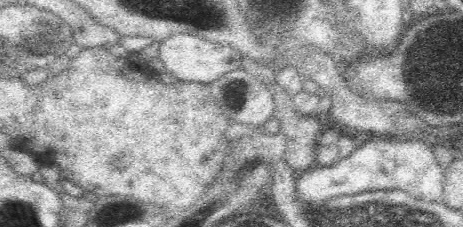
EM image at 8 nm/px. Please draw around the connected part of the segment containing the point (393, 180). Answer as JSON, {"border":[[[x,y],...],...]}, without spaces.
{"border":[[[373,138],[373,140],[367,140],[365,144],[355,148],[350,156],[335,162],[335,165],[312,166],[301,173],[295,187],[297,187],[297,197],[303,203],[322,203],[333,197],[371,192],[371,190],[405,190],[405,192],[411,192],[412,196],[415,194],[415,198],[421,198],[421,200],[429,198],[429,200],[441,202],[444,196],[443,178],[445,178],[445,173],[443,173],[443,168],[435,162],[435,156],[429,142],[403,140],[403,138]]]}

